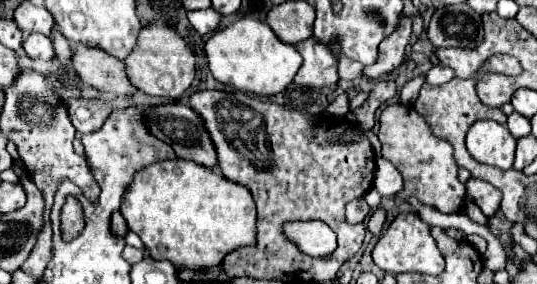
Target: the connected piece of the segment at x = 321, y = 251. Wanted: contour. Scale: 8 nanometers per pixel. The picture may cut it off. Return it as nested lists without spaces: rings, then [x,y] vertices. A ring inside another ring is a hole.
[[[319,220],[287,222],[283,230],[299,246],[299,250],[309,256],[327,256],[335,250],[337,244],[335,232]]]

